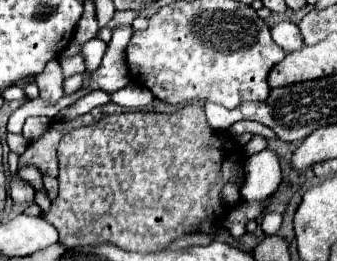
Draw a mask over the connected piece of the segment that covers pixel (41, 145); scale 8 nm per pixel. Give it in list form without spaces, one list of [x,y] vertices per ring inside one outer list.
[[[94,108],[94,110],[74,118],[74,120],[54,120],[50,122],[48,130],[34,142],[28,144],[26,152],[20,156],[20,164],[18,170],[24,166],[34,166],[38,168],[44,176],[58,176],[58,158],[56,158],[56,148],[58,142],[64,134],[68,134],[74,128],[80,126],[95,124],[96,120],[102,120],[106,112],[102,108]]]

